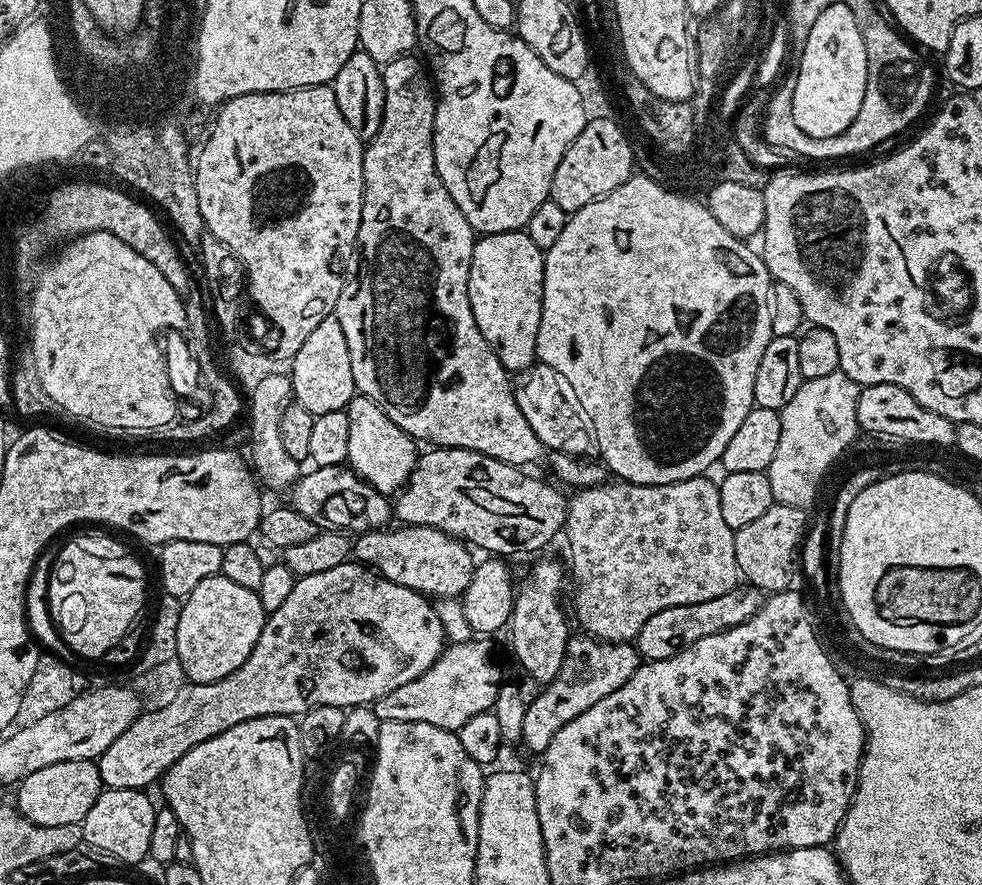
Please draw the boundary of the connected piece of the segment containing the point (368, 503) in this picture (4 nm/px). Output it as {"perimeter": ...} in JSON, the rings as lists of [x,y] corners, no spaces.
{"perimeter":[[[313,467],[303,473],[292,486],[291,507],[305,514],[320,530],[343,530],[348,534],[359,534],[379,530],[389,523],[394,508],[389,497],[381,495],[349,467]]]}

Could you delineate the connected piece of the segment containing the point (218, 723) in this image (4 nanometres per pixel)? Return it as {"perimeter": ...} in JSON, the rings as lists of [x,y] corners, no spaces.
{"perimeter":[[[359,562],[334,566],[334,570],[322,570],[322,574],[299,577],[286,602],[282,602],[278,610],[267,613],[262,634],[254,650],[250,650],[250,658],[246,658],[238,670],[209,684],[184,683],[171,703],[141,711],[140,717],[130,722],[130,726],[106,746],[98,761],[104,788],[147,789],[147,784],[155,780],[157,783],[170,766],[186,754],[186,750],[194,750],[198,742],[206,742],[230,730],[230,726],[238,726],[247,720],[263,716],[299,718],[318,706],[338,706],[347,710],[375,705],[376,700],[390,694],[390,690],[414,682],[418,674],[440,657],[445,647],[442,624],[429,597],[406,586],[398,586]]]}

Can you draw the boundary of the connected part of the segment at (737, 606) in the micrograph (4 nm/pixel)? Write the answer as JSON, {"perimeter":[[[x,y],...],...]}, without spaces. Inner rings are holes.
{"perimeter":[[[737,586],[726,590],[726,594],[718,594],[718,598],[708,599],[707,602],[690,602],[686,606],[666,606],[666,610],[658,610],[658,614],[654,614],[654,618],[650,618],[642,626],[638,637],[639,651],[644,654],[652,652],[648,654],[654,660],[674,658],[674,654],[682,654],[682,650],[690,650],[690,646],[694,646],[694,642],[702,642],[702,638],[710,638],[710,634],[722,634],[734,626],[740,626],[742,622],[746,622],[754,614],[758,614],[765,599],[765,593],[761,592],[759,588]]]}

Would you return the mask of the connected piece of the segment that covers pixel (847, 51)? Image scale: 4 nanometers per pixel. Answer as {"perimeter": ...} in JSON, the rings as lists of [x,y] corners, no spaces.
{"perimeter":[[[838,2],[813,16],[810,34],[798,55],[800,65],[794,69],[794,122],[811,138],[834,138],[858,118],[866,94],[866,46],[850,6]]]}

